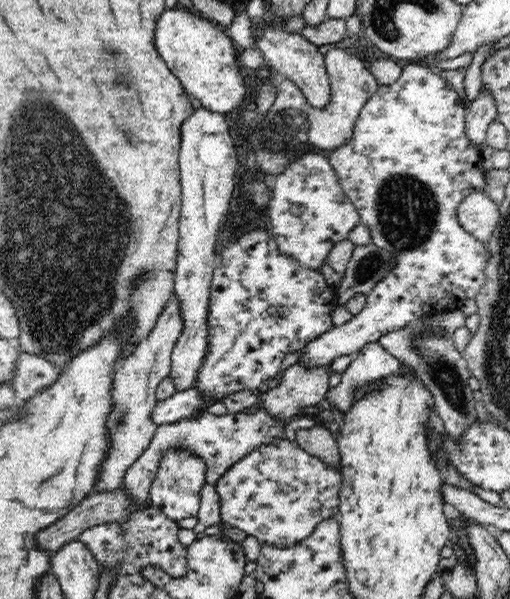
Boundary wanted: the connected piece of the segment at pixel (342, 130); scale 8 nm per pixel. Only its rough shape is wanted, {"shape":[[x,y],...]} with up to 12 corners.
{"shape":[[330,50],[331,102],[311,110],[308,137],[332,152],[352,140],[378,86],[348,51]]}

